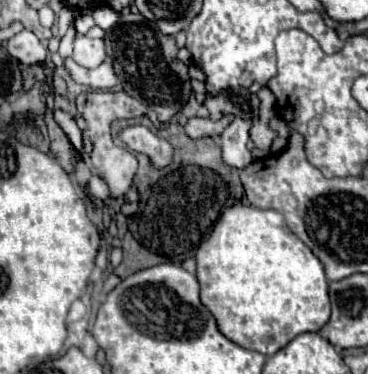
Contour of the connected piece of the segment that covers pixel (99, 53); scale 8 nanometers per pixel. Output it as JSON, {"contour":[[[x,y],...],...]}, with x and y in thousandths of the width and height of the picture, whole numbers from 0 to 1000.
{"contour":[[[209,96],[204,102],[198,160],[215,176],[226,176],[226,182],[264,182],[285,155],[291,155],[291,144],[285,144],[280,107],[253,107],[242,96]]]}

